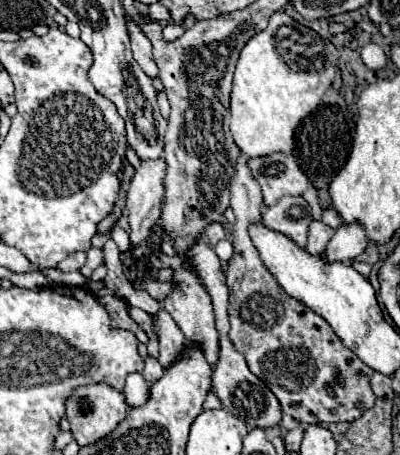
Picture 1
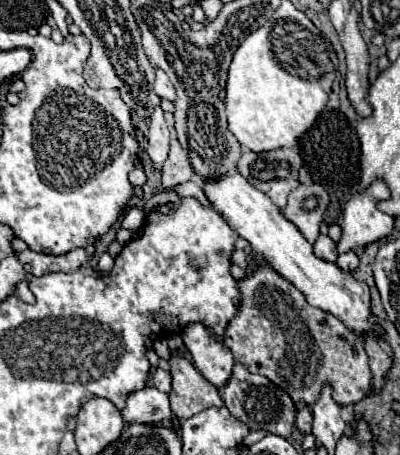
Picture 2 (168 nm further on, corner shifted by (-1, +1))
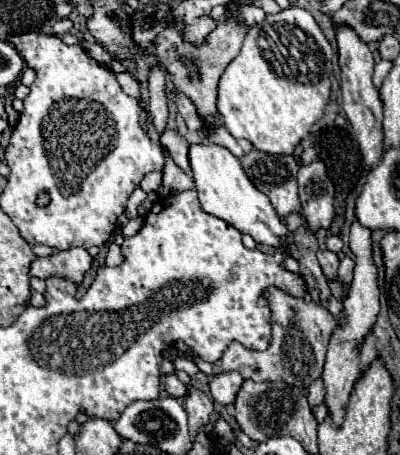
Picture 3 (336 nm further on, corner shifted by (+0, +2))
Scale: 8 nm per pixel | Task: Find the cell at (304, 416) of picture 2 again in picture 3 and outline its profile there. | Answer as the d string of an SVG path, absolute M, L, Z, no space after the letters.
M315 379L311 385L309 385L309 401L311 401L311 407L317 407L321 405L325 399L325 385L323 385L323 379Z

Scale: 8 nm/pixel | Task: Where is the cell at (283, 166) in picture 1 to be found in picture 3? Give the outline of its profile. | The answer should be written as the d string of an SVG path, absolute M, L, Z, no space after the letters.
M263 151L247 153L241 165L251 183L269 197L279 217L301 209L297 195L297 161L293 155L269 155Z

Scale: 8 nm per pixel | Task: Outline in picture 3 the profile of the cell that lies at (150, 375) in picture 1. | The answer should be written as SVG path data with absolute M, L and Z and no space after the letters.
M165 375L165 377L163 377L163 389L165 389L169 395L177 397L177 399L181 399L181 397L187 395L187 385L183 385L175 375Z

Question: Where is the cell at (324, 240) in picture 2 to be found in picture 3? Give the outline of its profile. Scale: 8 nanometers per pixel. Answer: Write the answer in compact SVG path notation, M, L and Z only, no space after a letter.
M317 251L317 259L319 265L323 269L323 275L327 277L327 281L335 281L337 279L337 267L339 267L339 257L331 251Z

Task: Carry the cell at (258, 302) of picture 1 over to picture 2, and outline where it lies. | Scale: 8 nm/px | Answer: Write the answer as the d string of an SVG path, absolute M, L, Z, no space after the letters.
M250 260L250 264L246 266L246 276L236 284L240 292L240 304L236 316L226 328L224 344L232 350L234 358L242 362L250 372L264 374L270 382L280 386L296 406L314 406L326 384L332 386L332 396L340 406L358 404L364 396L372 394L372 372L364 344L360 338L356 338L356 334L346 330L346 326L342 326L338 318L310 306L296 290L296 286L286 282L262 260Z

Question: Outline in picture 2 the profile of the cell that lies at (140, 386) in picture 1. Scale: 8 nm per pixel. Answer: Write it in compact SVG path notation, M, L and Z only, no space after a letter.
M154 386L134 390L126 400L122 416L126 422L170 422L172 410L168 394L156 390Z

